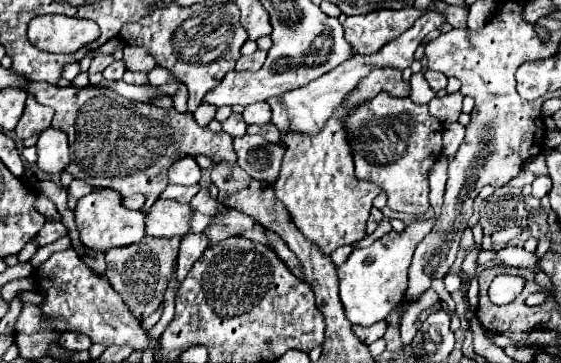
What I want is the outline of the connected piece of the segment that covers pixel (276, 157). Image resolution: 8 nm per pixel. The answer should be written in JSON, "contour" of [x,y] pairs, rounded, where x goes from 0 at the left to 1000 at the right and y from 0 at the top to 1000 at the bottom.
{"contour":[[[433,372],[422,377],[415,394],[422,421],[422,455],[437,466],[440,482],[447,482],[451,493],[487,510],[490,488],[497,488],[508,410],[501,399],[480,394],[465,372]]]}

